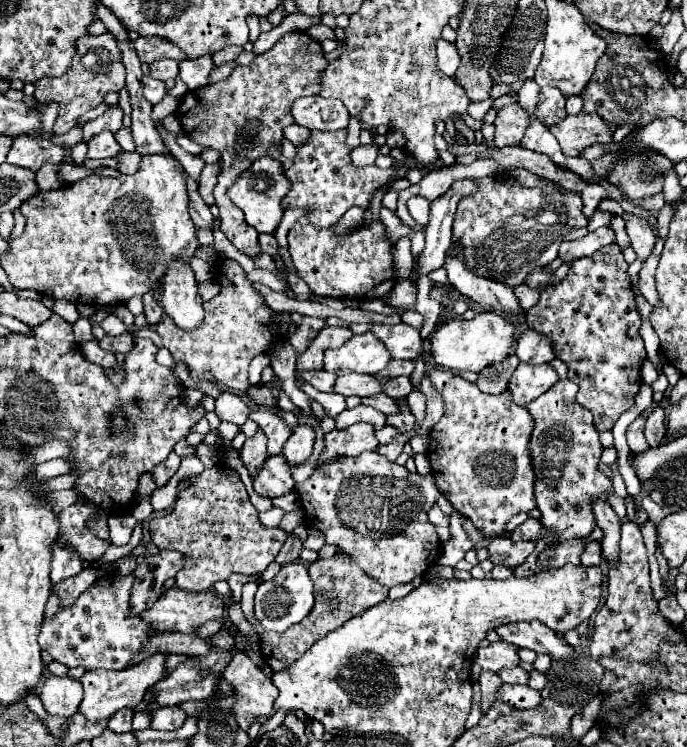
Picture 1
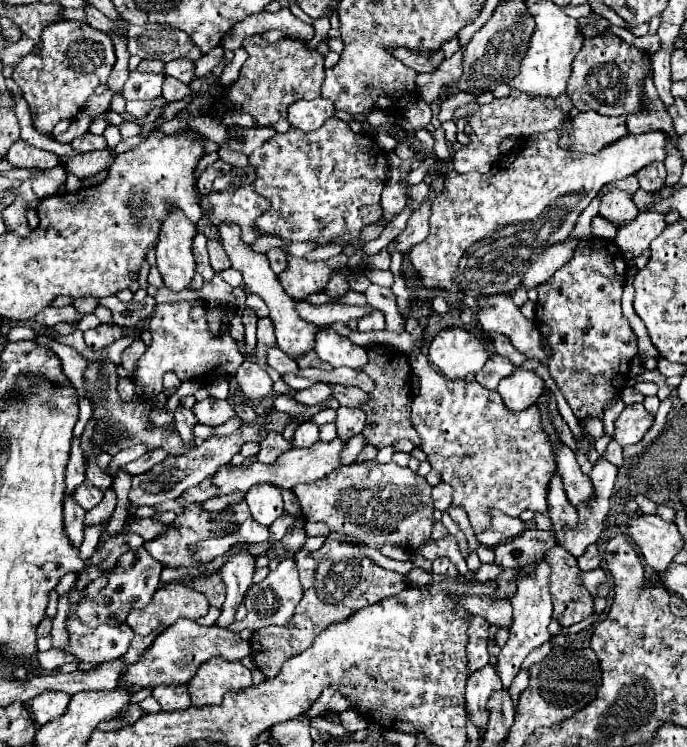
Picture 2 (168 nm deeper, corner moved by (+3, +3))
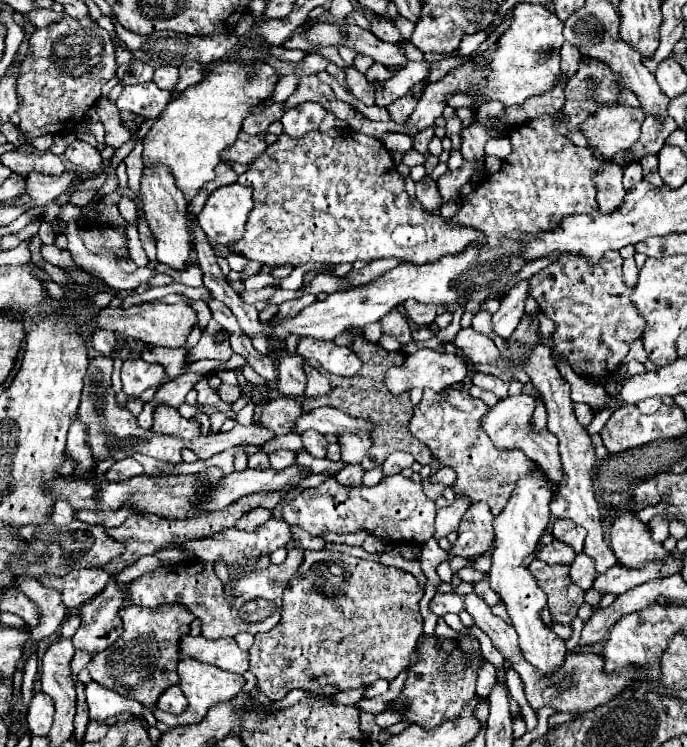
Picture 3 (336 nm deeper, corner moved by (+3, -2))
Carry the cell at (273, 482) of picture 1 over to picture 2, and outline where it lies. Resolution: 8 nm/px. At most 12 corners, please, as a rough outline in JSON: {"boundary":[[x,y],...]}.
{"boundary":[[272,484],[250,488],[250,516],[270,526],[282,514],[282,490]]}

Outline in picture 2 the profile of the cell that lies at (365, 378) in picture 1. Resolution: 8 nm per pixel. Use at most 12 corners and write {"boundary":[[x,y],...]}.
{"boundary":[[314,384],[298,390],[294,400],[316,406],[330,396],[330,384]]}

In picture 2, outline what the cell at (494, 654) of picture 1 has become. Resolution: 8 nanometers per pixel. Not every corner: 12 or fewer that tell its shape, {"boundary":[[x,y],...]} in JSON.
{"boundary":[[494,666],[476,670],[466,684],[466,710],[476,730],[488,722],[488,700],[500,690]]}

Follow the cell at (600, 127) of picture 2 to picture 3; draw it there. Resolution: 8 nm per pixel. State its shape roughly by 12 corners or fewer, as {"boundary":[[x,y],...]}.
{"boundary":[[610,105],[580,133],[612,157],[638,141],[642,109]]}

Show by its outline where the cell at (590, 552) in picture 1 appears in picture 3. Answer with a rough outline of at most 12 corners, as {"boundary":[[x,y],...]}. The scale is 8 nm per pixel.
{"boundary":[[586,553],[576,555],[570,579],[584,591],[596,577],[594,559]]}

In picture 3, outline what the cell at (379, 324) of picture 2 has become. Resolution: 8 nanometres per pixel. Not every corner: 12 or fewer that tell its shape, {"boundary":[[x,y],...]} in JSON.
{"boundary":[[398,309],[386,313],[380,323],[384,335],[408,343],[410,321]]}

